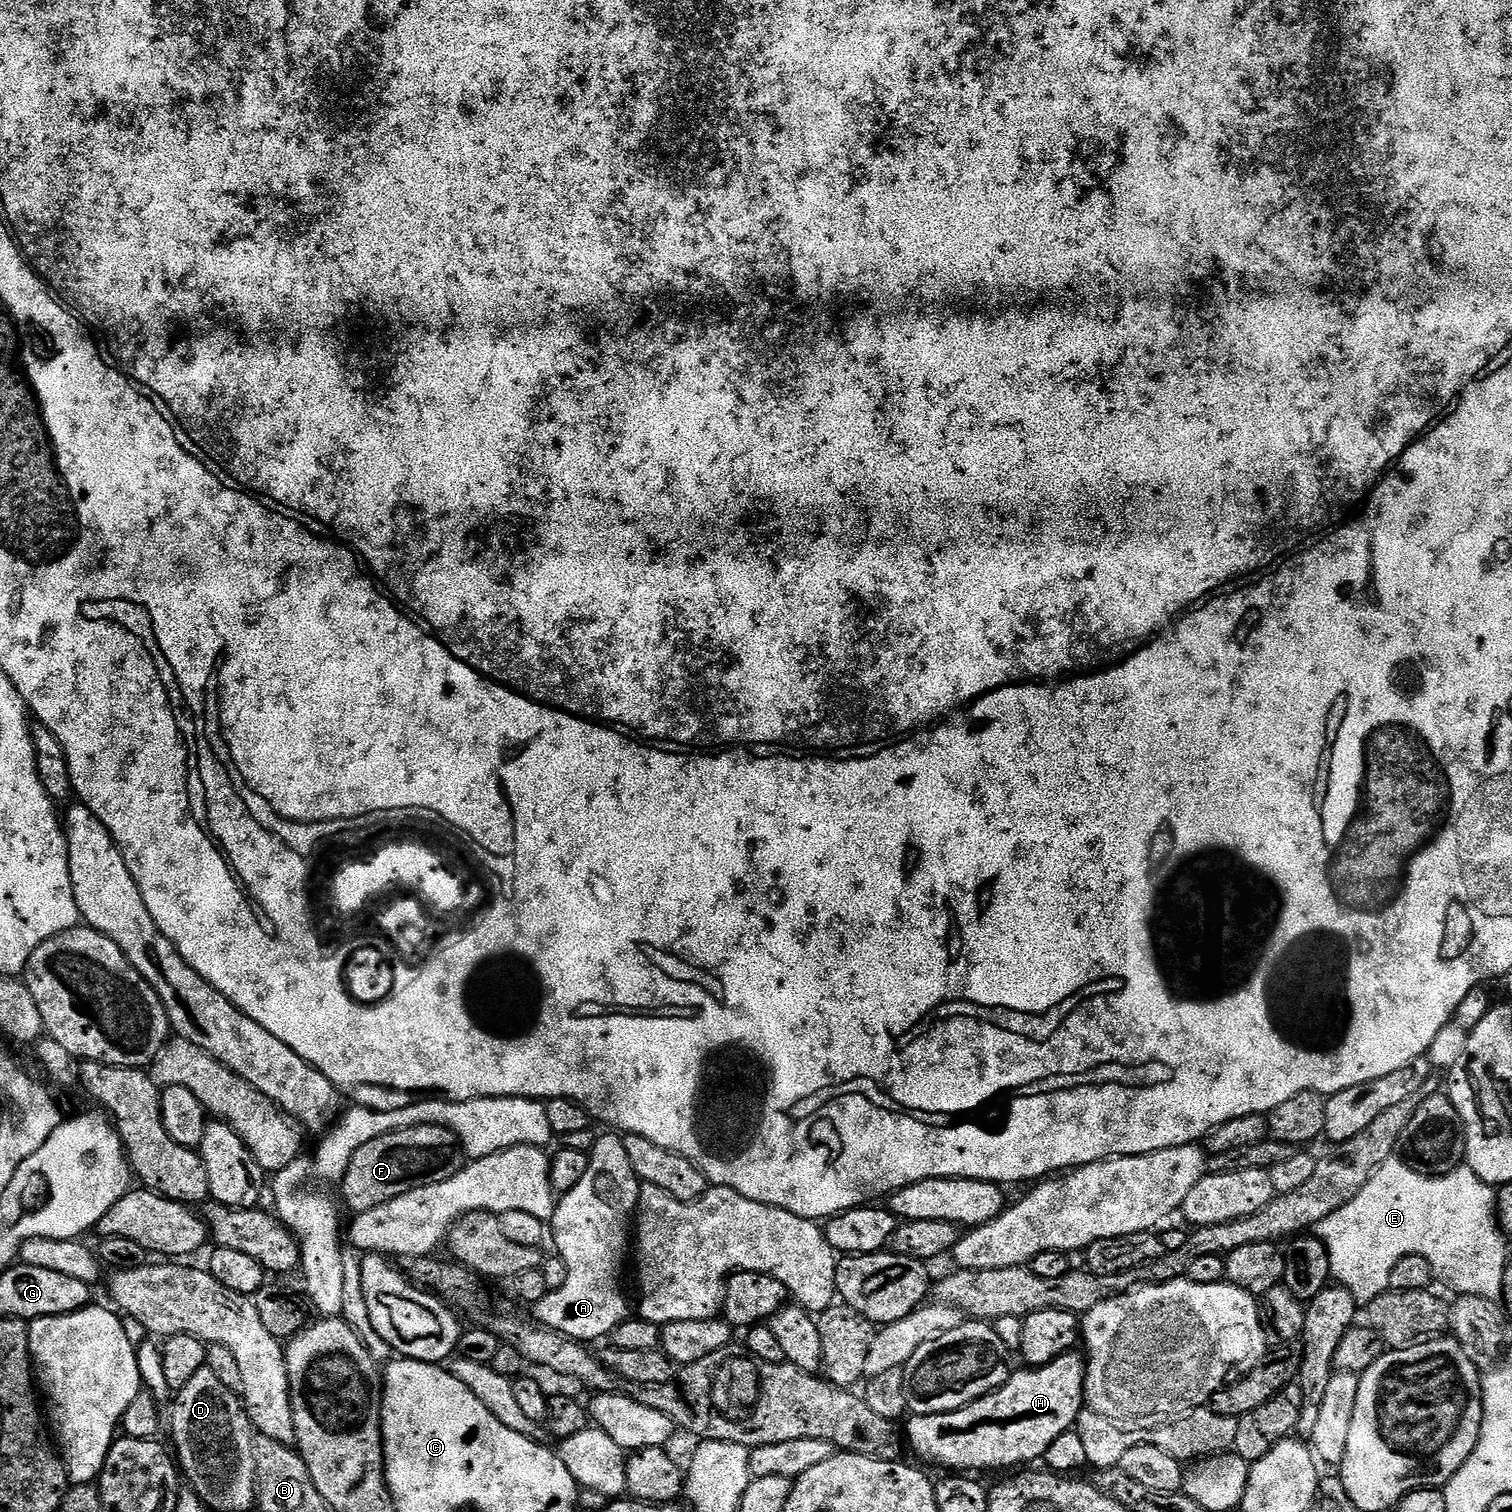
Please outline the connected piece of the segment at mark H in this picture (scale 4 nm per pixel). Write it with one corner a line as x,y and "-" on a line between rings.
1073,1350
1041,1368
1025,1367
1024,1372
1017,1371
996,1392
958,1410
933,1416
913,1415
912,1421
907,1421
907,1447
911,1451
913,1448
922,1459
948,1468
944,1470
959,1470
964,1474
983,1468
1016,1470
1031,1465
1028,1463
1043,1458
1050,1442
1069,1431
1080,1417
1085,1407
1085,1363
1085,1357

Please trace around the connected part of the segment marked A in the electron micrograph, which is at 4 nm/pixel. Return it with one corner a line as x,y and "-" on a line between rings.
616,1134
608,1135
612,1136
597,1135
588,1153
586,1174
582,1174
574,1190
559,1197
558,1255
566,1262
566,1283
548,1291
546,1298
534,1306
539,1323
581,1342
593,1342
599,1336
611,1337
614,1329
630,1316
628,1300
620,1285
620,1267
624,1264
624,1251
630,1248
630,1225
642,1182
634,1174
634,1166
630,1166
623,1139

